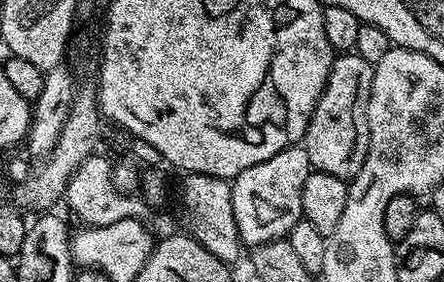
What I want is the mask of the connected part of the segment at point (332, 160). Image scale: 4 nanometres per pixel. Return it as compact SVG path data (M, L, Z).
M343 52L336 57L333 68L329 72L329 80L325 84L325 92L317 102L317 108L309 120L305 149L312 167L321 172L329 172L329 176L337 176L350 180L361 172L361 164L365 164L365 156L369 152L369 96L373 88L375 68L373 63L365 60L360 54Z

